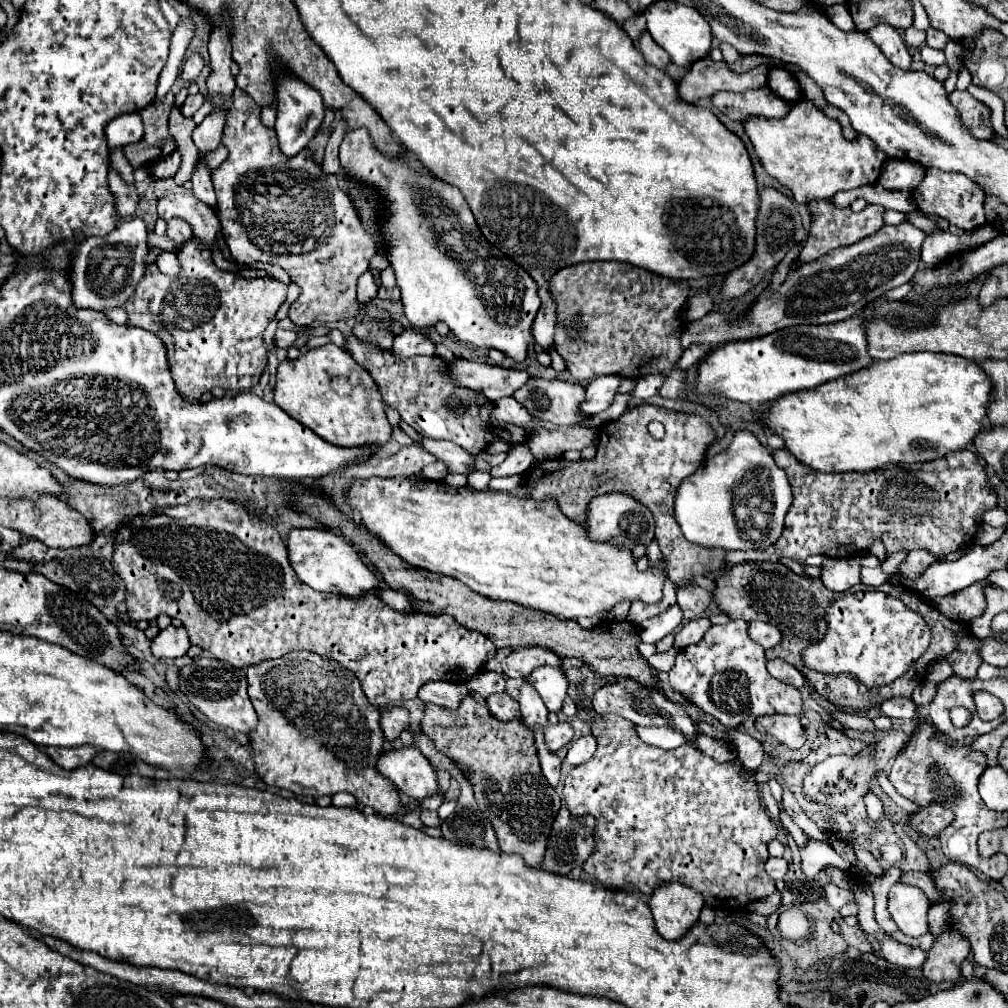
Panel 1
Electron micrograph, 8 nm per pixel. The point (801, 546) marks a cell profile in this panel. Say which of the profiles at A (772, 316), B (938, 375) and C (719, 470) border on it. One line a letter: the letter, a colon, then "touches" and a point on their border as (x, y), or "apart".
A: apart
B: touches (865, 470)
C: touches (790, 490)

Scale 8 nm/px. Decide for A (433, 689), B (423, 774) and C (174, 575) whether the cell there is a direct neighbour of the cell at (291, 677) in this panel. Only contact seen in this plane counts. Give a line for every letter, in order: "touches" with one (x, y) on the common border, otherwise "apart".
A: apart
B: touches (382, 773)
C: touches (328, 658)

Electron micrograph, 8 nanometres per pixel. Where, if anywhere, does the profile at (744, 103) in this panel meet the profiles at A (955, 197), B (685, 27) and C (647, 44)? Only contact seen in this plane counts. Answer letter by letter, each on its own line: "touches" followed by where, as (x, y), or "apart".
A: apart
B: apart
C: apart

